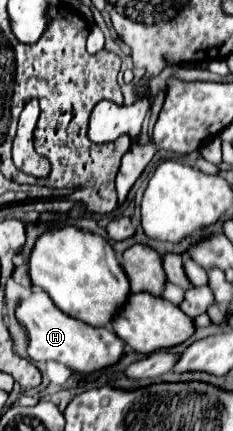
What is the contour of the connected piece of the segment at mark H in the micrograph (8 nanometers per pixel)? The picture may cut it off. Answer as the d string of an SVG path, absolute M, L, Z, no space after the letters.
M33 286L33 292L29 298L21 300L17 308L17 320L25 326L29 334L27 352L29 352L29 358L35 362L55 360L69 366L73 372L91 374L117 364L125 354L125 342L115 332L107 328L93 328L77 318L67 316L53 304L49 294L45 294L37 286Z

